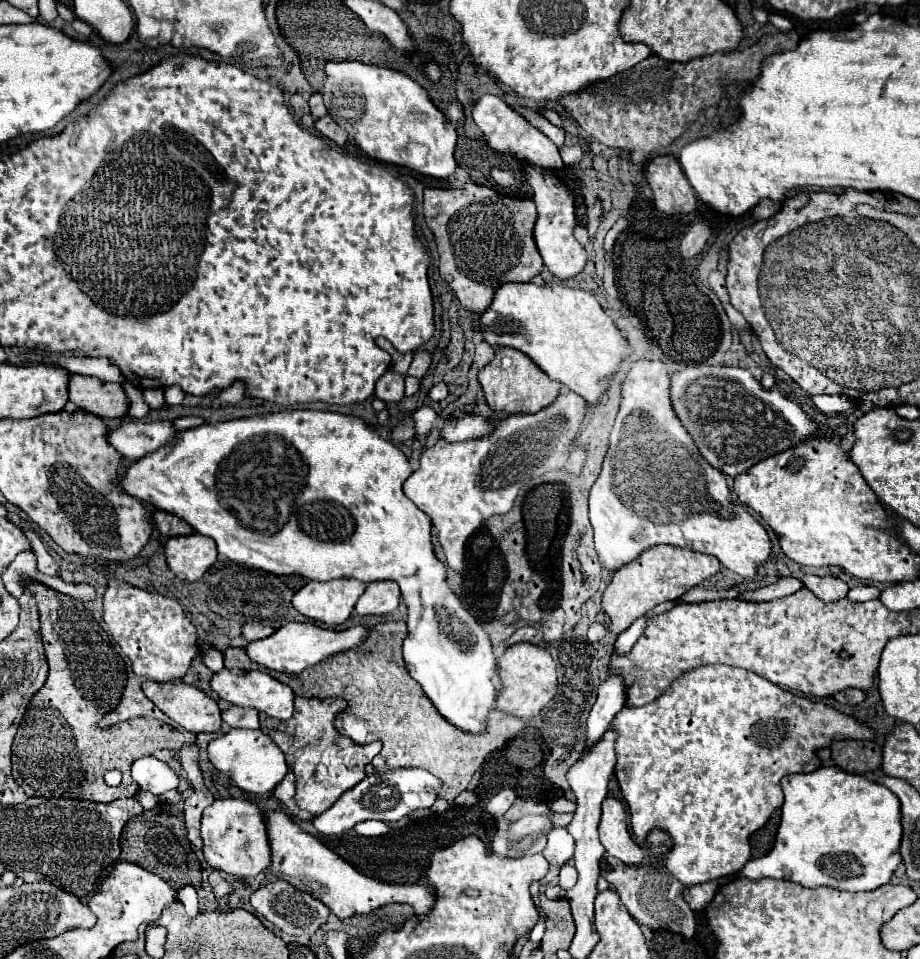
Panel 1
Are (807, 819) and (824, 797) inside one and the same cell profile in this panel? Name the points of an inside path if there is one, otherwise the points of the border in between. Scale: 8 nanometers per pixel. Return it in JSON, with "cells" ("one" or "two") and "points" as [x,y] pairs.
{"cells":"one","points":[[812,809]]}

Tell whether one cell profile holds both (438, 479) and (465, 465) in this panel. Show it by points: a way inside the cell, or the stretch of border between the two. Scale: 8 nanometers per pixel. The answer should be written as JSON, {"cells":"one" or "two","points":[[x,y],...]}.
{"cells":"one","points":[[440,471]]}

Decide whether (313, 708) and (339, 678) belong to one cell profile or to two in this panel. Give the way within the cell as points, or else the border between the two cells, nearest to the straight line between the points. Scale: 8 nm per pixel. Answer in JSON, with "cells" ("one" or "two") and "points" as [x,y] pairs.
{"cells":"two","points":[[296,696],[318,698],[342,697],[345,699],[348,707],[344,710],[343,714],[336,716],[335,727],[343,735],[346,735],[356,743]]}

